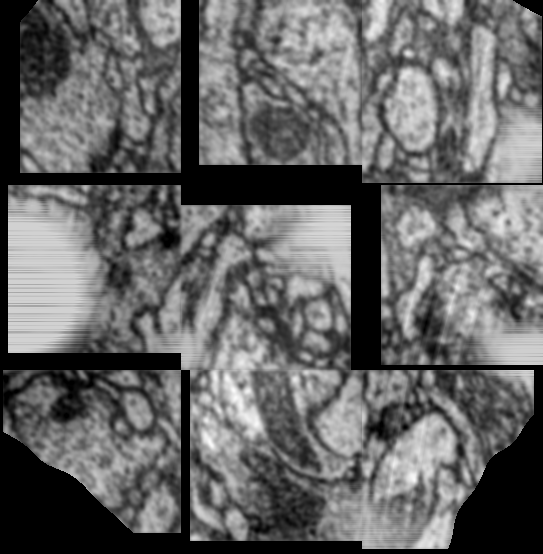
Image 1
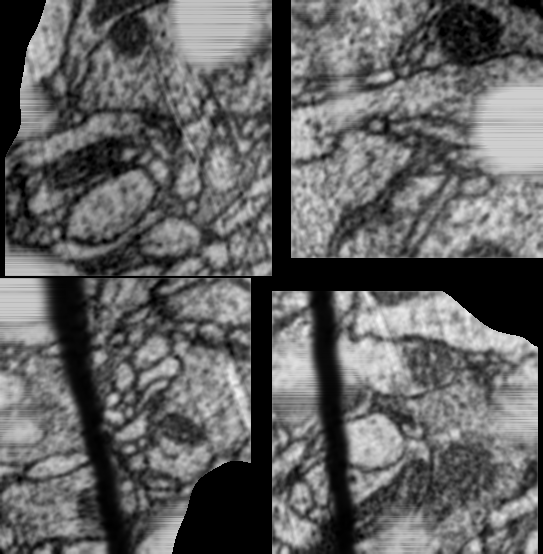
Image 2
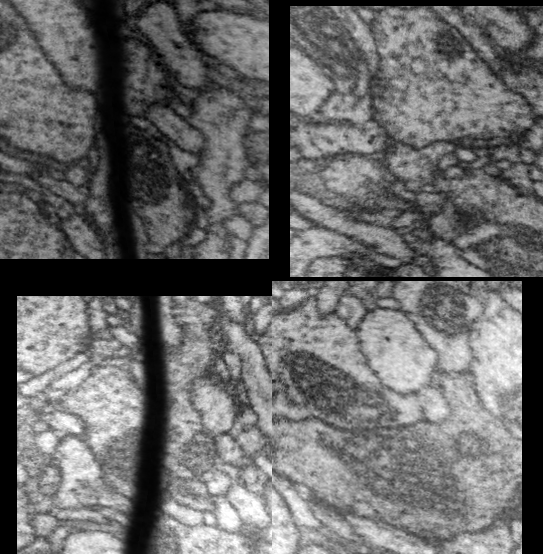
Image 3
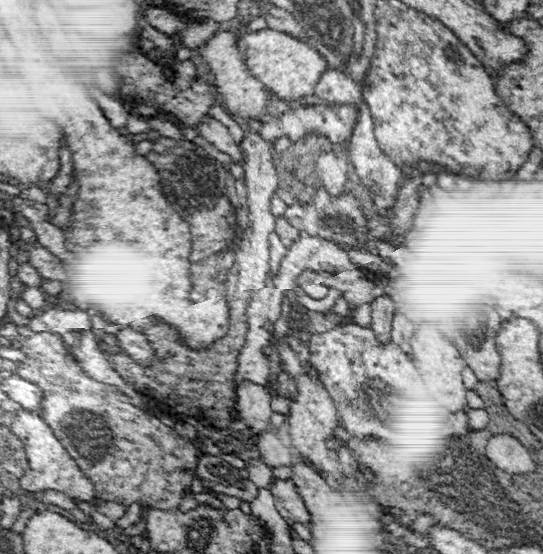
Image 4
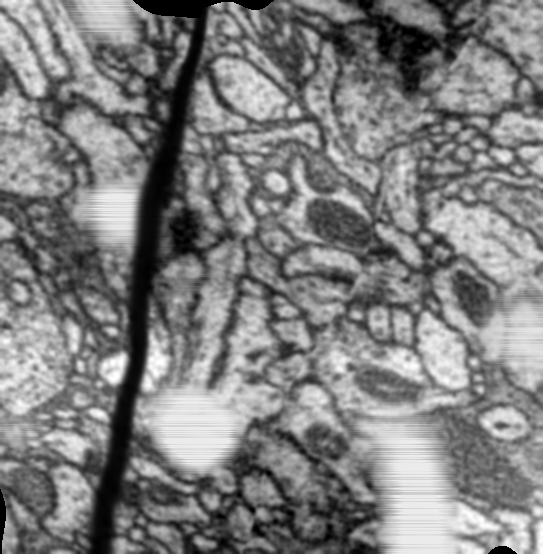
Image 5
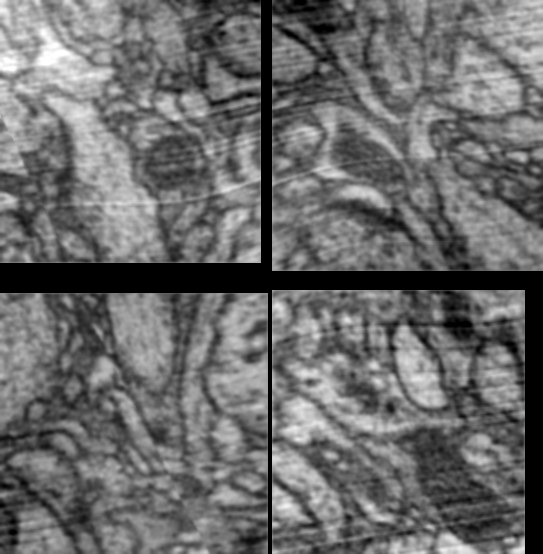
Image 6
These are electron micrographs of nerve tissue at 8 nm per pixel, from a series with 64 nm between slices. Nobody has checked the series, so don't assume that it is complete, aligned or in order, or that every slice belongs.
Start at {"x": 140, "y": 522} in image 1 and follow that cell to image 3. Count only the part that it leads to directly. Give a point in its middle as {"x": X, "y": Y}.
{"x": 272, "y": 535}

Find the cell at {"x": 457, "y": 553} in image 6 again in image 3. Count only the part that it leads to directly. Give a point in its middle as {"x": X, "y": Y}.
{"x": 379, "y": 535}

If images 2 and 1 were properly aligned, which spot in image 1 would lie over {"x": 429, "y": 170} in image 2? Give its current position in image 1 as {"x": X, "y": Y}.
{"x": 138, "y": 56}

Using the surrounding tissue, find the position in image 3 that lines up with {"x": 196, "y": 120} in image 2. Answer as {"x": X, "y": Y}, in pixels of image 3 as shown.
{"x": 393, "y": 137}

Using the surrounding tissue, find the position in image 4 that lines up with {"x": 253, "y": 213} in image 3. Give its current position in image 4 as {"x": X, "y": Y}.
{"x": 280, "y": 231}

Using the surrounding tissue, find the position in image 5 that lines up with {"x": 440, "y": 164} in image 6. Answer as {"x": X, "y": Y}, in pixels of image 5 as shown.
{"x": 420, "y": 177}

